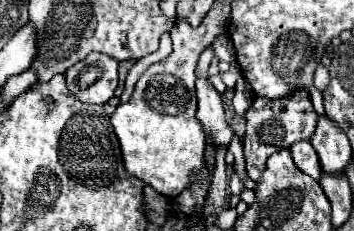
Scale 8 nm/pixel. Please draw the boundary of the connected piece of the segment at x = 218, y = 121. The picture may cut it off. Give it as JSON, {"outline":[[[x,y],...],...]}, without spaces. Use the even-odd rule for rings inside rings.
{"outline":[[[196,78],[196,92],[198,92],[198,120],[204,126],[206,136],[210,134],[214,144],[230,144],[232,128],[224,120],[222,98],[214,90],[208,78]]]}

